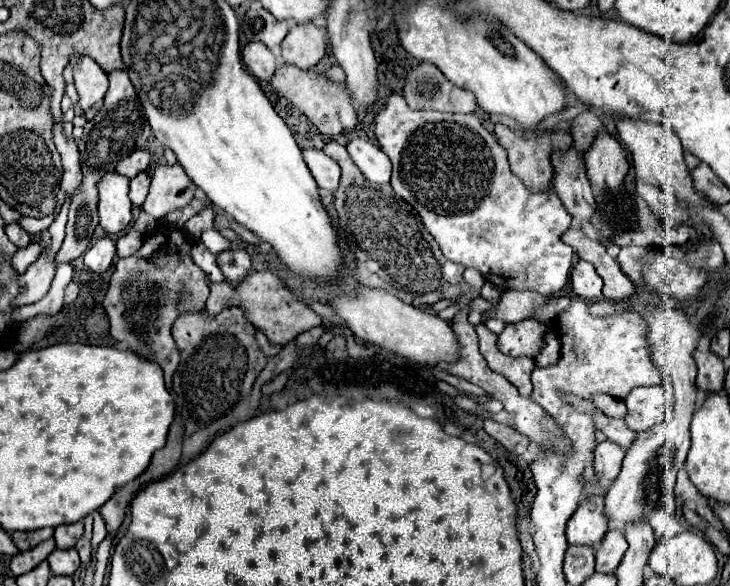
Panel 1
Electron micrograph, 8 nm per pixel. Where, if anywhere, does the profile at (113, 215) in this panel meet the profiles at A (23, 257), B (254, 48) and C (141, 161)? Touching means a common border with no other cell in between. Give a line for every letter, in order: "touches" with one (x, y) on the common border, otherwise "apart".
A: apart
B: apart
C: touches (122, 175)

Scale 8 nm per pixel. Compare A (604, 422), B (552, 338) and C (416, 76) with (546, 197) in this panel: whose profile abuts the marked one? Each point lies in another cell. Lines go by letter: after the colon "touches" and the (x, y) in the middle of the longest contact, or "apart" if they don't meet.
A: apart
B: apart
C: touches (433, 109)

